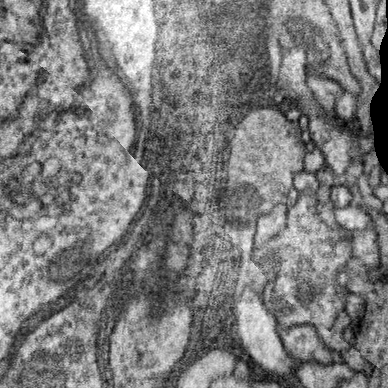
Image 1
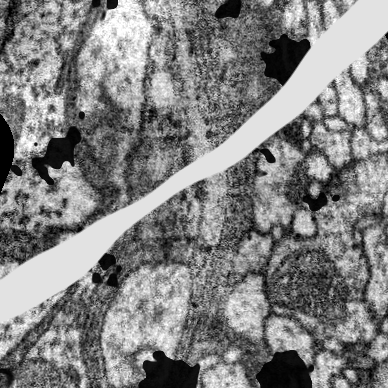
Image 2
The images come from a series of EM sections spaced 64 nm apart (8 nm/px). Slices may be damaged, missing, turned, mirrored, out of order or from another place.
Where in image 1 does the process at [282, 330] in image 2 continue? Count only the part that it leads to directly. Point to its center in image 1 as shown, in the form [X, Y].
[302, 341]

